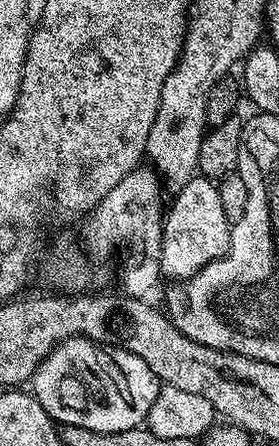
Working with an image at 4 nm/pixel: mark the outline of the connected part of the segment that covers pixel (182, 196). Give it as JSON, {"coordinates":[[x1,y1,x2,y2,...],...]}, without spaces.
{"coordinates":[[202,174,191,177,183,188,174,193,175,201,163,218,163,237,161,238,160,273,171,282,186,282,196,276,209,262,221,260,229,250,231,241,230,222,225,218,221,207,221,194,216,181]]}

